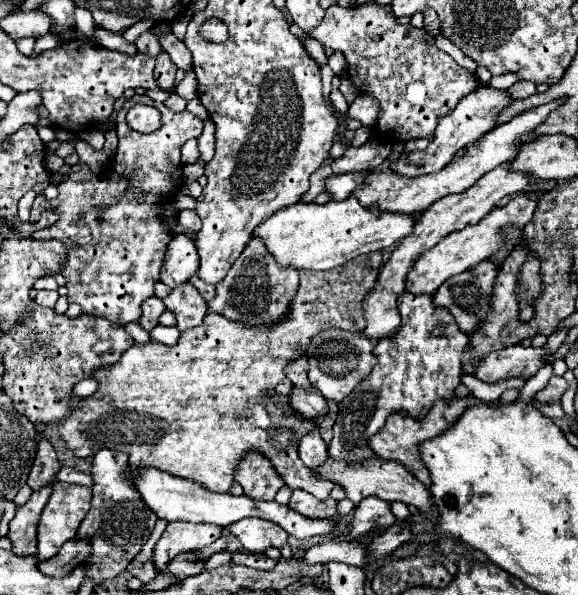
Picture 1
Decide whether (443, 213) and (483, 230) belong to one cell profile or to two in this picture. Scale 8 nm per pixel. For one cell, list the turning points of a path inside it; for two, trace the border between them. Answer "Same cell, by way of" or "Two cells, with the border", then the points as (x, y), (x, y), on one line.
Two cells, with the border (416, 261), (422, 253), (432, 248), (433, 244), (439, 243), (446, 235), (459, 231), (468, 225), (475, 225), (488, 215), (492, 209), (497, 207)

